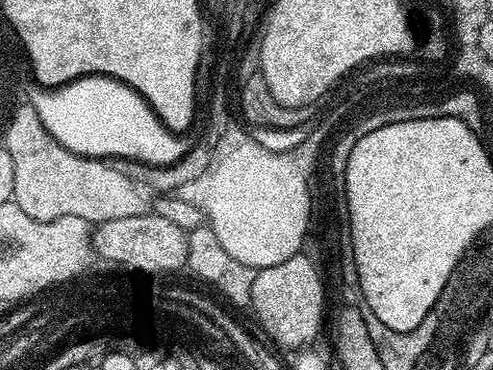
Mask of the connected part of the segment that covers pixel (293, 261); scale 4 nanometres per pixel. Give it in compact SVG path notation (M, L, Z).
M297 255L285 262L257 272L254 279L251 312L256 312L260 325L280 345L300 351L320 333L324 321L324 281L316 265L305 255Z

